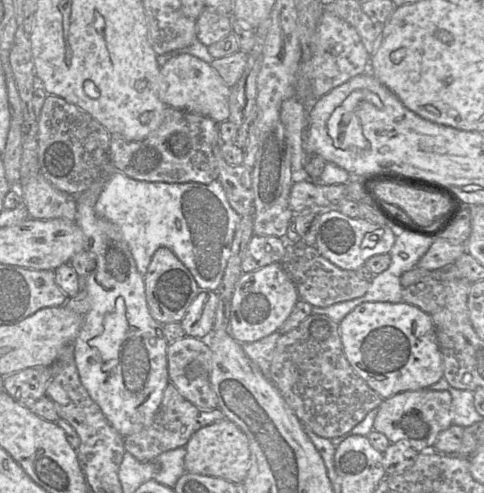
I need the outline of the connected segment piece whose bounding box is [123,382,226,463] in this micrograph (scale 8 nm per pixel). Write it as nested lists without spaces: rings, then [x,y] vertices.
[[[169,382],[152,424],[137,433],[125,436],[123,438],[124,448],[138,461],[147,463],[163,452],[185,447],[190,437],[199,429],[224,418],[226,417],[219,407],[212,411],[199,409],[184,398],[177,388]]]

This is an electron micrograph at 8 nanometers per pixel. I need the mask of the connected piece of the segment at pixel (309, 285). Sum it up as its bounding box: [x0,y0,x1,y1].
[280,245,370,307]

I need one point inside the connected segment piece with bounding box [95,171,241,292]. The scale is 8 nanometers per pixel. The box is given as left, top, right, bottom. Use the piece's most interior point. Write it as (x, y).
(195, 221)

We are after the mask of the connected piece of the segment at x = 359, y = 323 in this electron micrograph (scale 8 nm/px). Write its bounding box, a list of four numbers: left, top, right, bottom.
[339,302,444,399]

